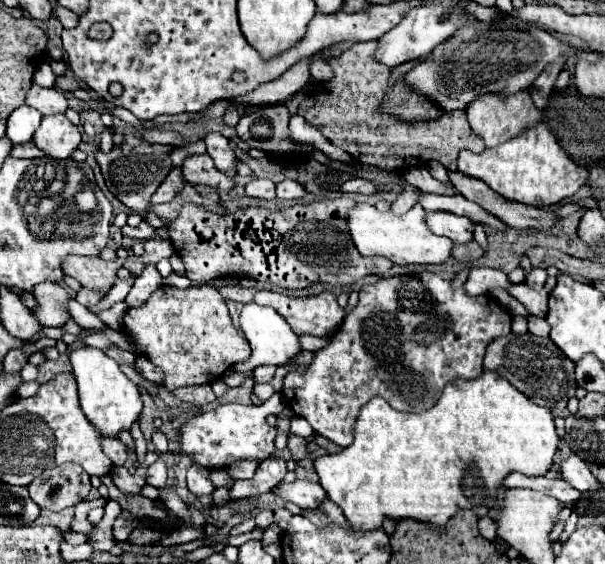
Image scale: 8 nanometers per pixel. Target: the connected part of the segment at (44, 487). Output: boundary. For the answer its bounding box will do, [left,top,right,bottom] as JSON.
[28,464,90,510]

